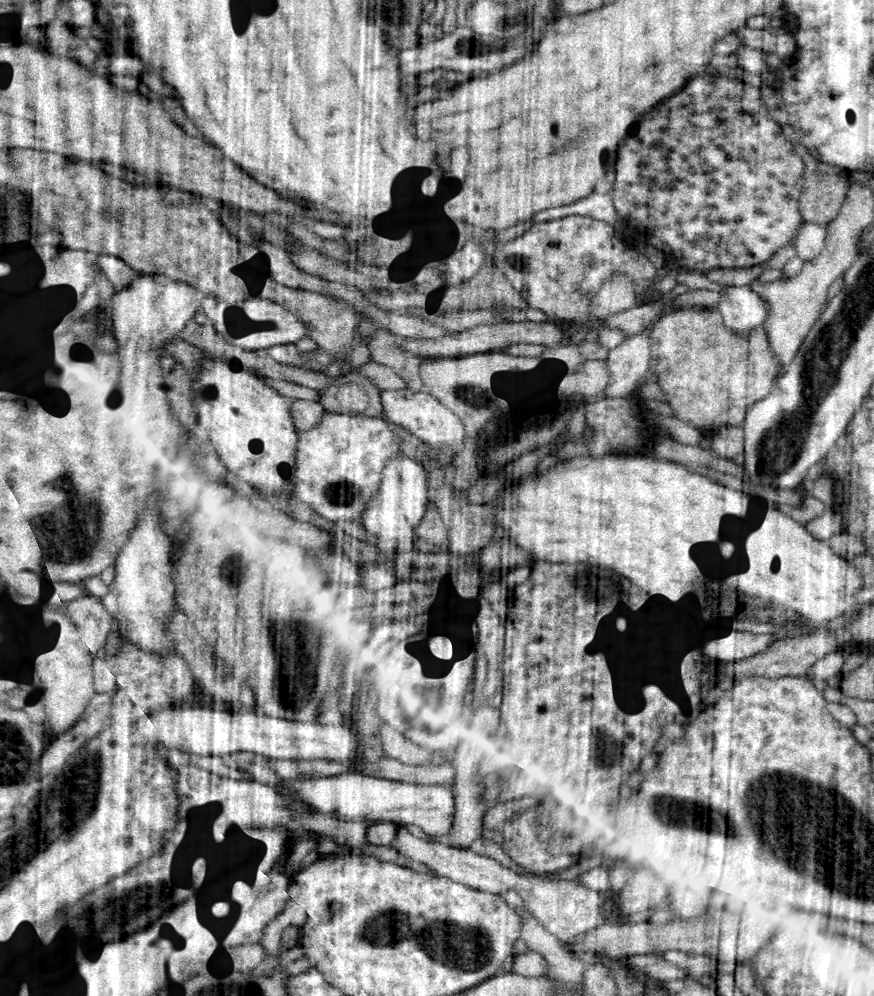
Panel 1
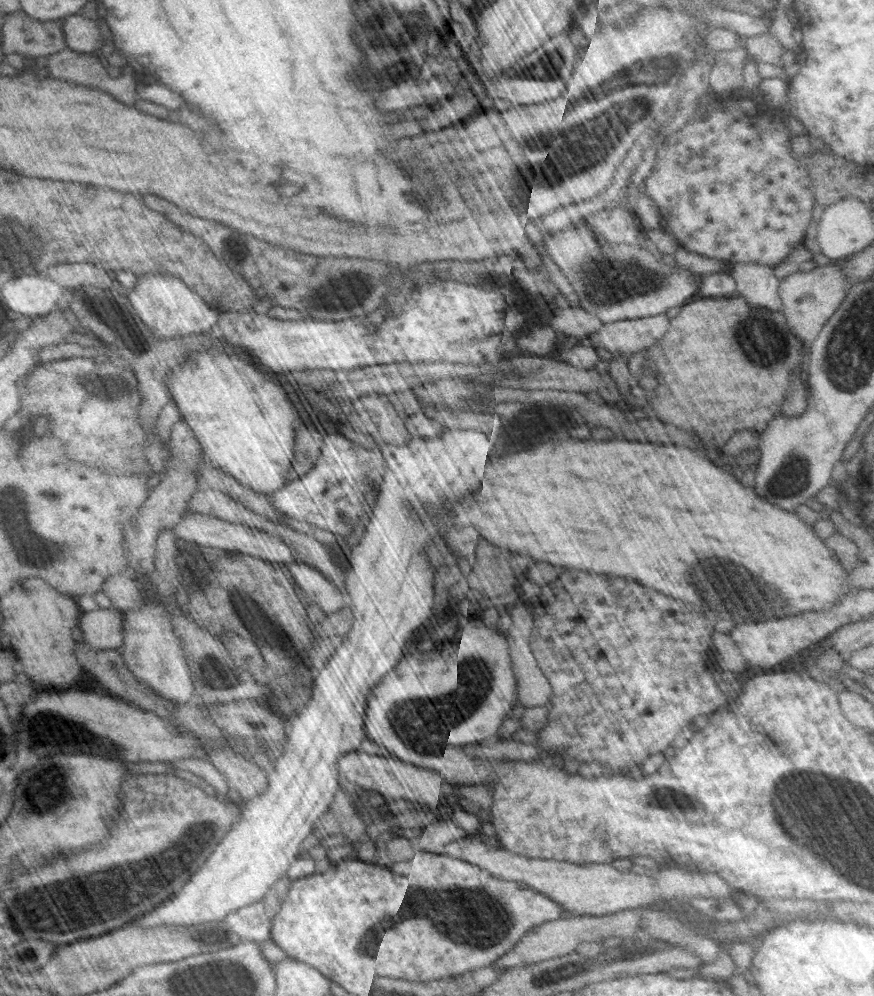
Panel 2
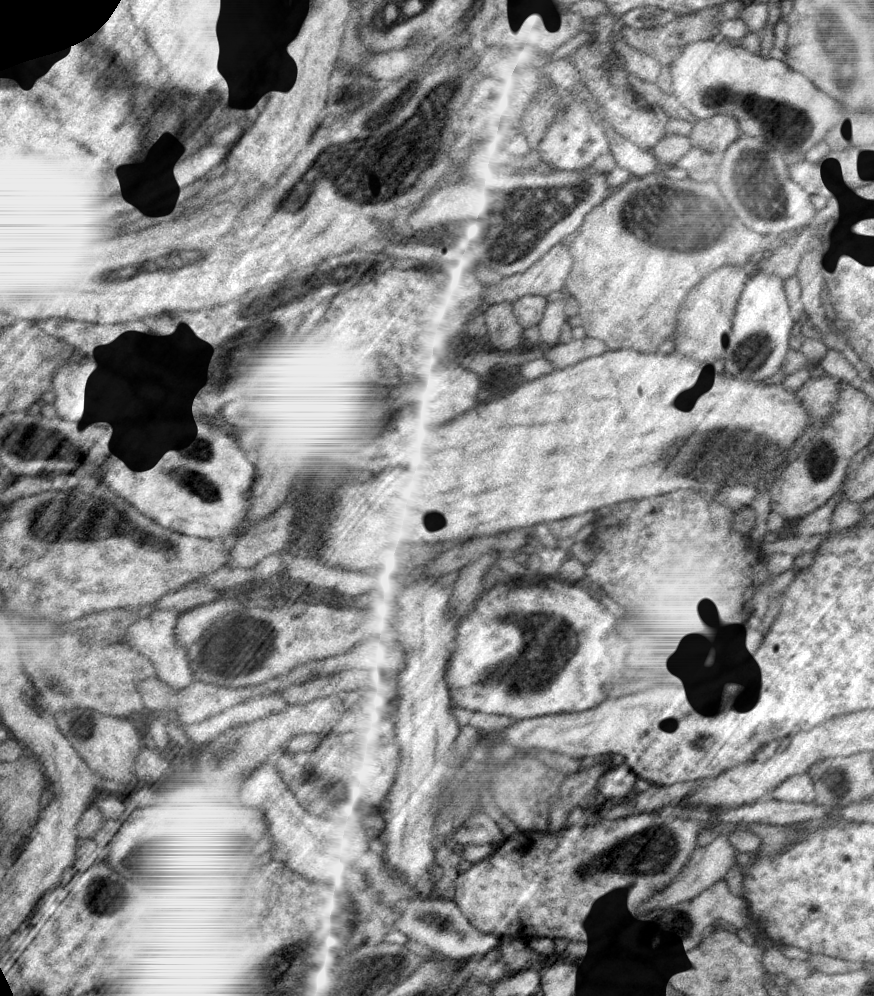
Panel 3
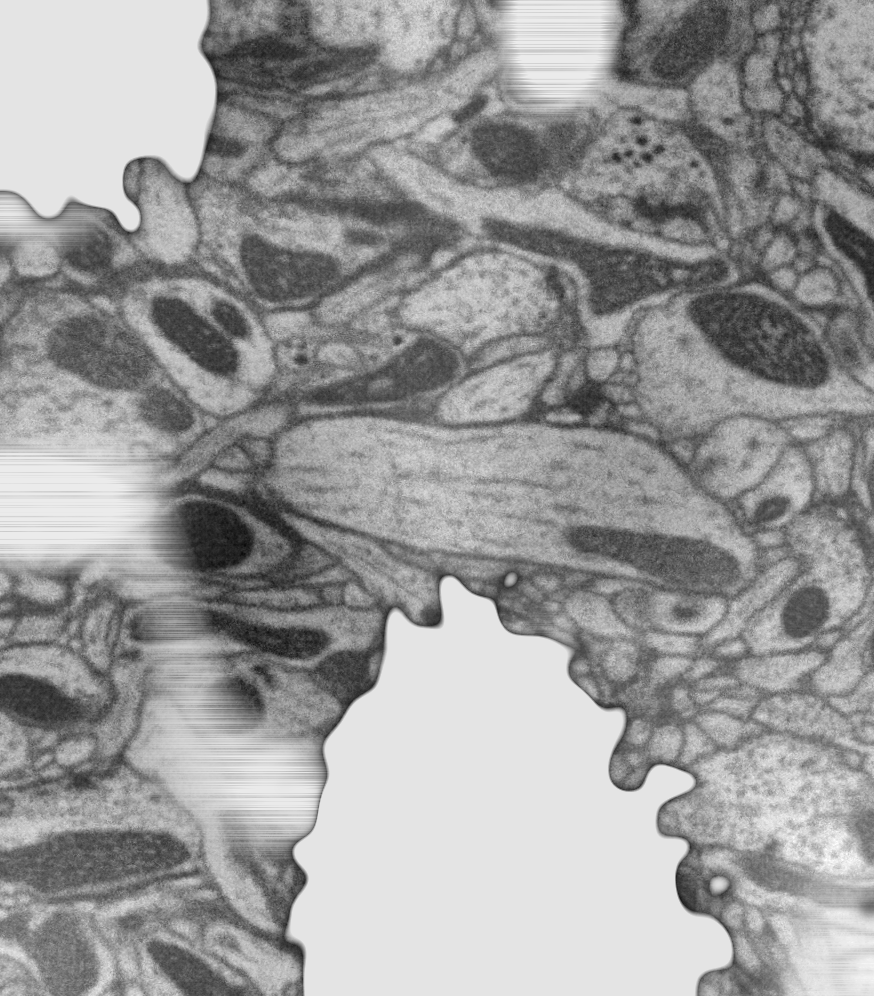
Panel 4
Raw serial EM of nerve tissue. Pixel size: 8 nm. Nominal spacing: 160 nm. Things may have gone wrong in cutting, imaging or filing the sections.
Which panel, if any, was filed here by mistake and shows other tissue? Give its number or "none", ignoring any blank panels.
none

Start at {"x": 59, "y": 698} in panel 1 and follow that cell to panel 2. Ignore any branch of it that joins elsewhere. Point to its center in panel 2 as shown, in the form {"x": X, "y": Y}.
{"x": 42, "y": 625}

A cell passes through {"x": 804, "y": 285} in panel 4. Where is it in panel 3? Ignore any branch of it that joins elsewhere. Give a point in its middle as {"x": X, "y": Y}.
{"x": 714, "y": 135}

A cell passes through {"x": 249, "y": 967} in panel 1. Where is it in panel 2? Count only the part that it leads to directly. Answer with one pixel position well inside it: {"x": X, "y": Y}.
{"x": 93, "y": 965}

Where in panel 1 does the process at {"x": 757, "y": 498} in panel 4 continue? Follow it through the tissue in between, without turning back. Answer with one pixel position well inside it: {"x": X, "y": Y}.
{"x": 808, "y": 409}

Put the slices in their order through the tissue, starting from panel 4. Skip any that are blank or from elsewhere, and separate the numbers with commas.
4, 3, 2, 1

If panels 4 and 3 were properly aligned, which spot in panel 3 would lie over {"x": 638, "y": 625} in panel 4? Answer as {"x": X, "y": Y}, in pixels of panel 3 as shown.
{"x": 675, "y": 523}

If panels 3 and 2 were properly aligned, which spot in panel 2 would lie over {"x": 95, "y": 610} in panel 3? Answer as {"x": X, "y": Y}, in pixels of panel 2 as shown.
{"x": 82, "y": 468}

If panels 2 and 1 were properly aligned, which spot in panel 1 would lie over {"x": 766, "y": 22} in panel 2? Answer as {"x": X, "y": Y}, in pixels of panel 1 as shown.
{"x": 746, "y": 17}

